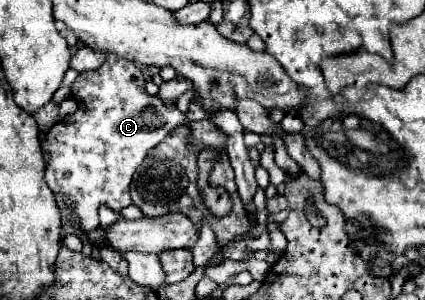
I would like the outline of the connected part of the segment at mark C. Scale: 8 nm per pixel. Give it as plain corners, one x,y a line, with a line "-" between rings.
110,53
108,59
104,61
102,67
92,69
88,73
80,73
78,79
70,85
70,93
78,103
78,111
74,115
68,115
60,119
44,137
42,141
42,151
50,155
46,163
46,183
48,187
62,197
62,203
68,209
66,221
72,223
78,219
78,225
82,231
90,233
100,227
98,221
98,207
108,205
115,212
121,212
126,205
130,205
130,181
138,165
144,161
148,151
160,143
176,125
188,125
192,129
190,139
192,141
202,141
208,147
218,147
220,143
226,145
226,135
210,121
188,121
184,113
176,109
172,101
162,101
160,97
152,97
144,89
146,79
140,71
138,65
132,65
130,61
124,61
116,53

